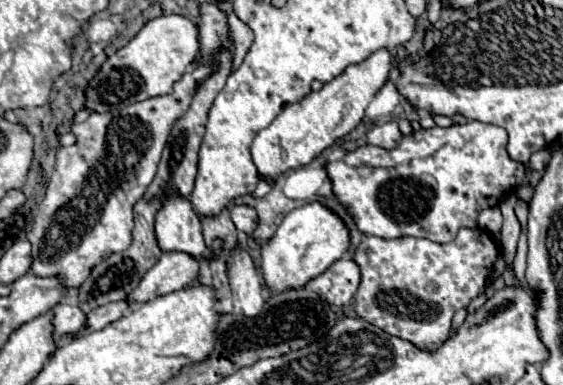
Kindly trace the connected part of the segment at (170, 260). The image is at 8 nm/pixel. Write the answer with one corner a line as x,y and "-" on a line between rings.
164,253
160,261
146,271
138,287
126,297
130,305
152,301
158,295
180,291
188,287
198,275
200,261
192,259
186,253

